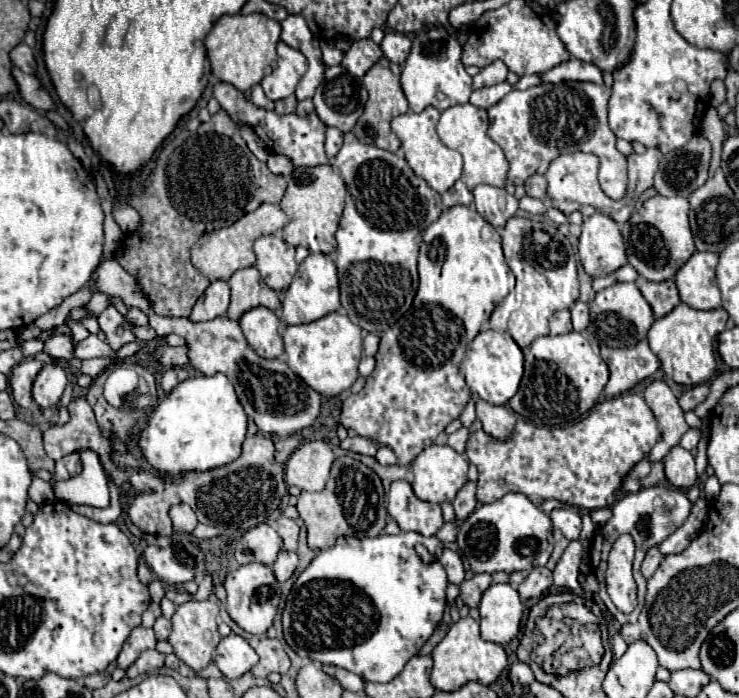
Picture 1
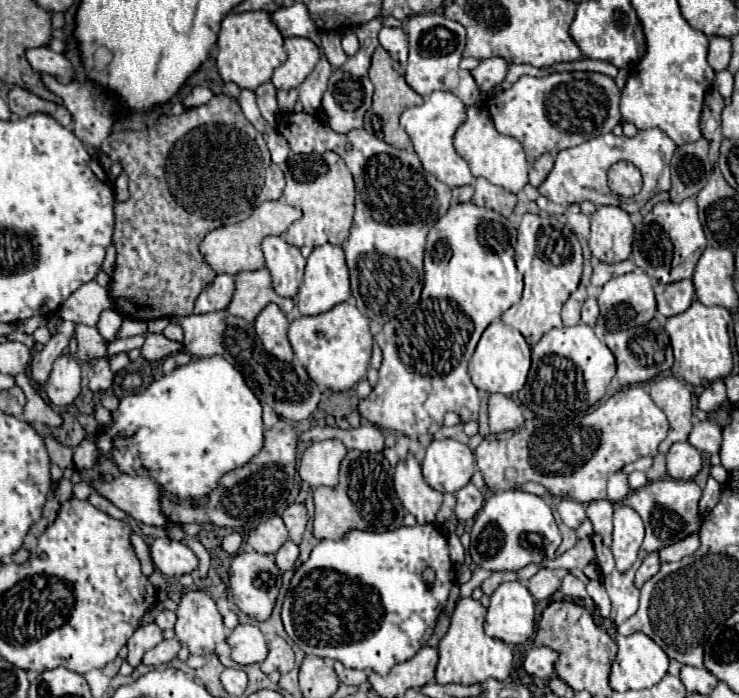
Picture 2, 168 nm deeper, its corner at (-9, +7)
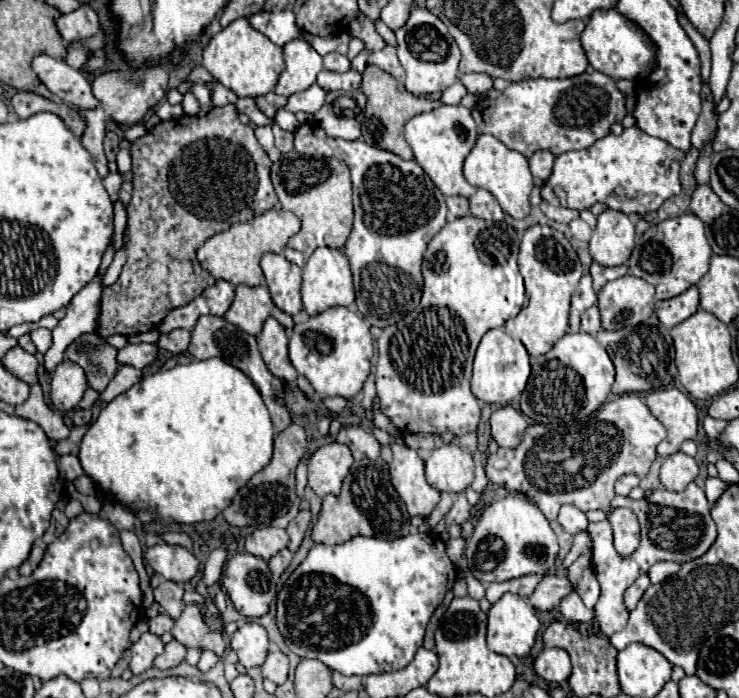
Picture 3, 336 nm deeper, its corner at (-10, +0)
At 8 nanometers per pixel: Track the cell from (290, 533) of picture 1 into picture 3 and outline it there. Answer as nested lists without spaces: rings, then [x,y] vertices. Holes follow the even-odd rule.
[[[300,510],[298,516],[286,528],[288,530],[288,536],[290,536],[290,544],[288,544],[290,552],[296,552],[300,548],[302,538],[304,538],[304,532],[308,530],[308,526],[310,526],[310,512],[308,510]]]

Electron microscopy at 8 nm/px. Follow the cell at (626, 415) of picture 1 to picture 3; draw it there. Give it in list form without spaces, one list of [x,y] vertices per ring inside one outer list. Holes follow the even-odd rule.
[[[622,394],[608,400],[582,424],[566,428],[528,426],[516,448],[498,448],[496,454],[486,458],[486,476],[496,486],[504,484],[512,492],[530,496],[548,520],[556,520],[562,504],[572,504],[582,512],[604,510],[612,524],[616,552],[630,556],[640,544],[640,526],[632,510],[610,508],[614,482],[630,472],[646,476],[656,458],[656,446],[664,438],[666,428],[650,412],[644,398]]]

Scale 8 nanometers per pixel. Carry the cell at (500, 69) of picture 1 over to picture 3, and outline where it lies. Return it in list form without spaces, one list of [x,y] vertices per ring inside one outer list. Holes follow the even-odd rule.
[[[482,72],[464,74],[460,80],[462,80],[462,84],[468,88],[468,92],[474,94],[474,96],[478,96],[478,98],[486,98],[488,90],[494,88],[492,76],[486,76],[486,74],[482,74]]]

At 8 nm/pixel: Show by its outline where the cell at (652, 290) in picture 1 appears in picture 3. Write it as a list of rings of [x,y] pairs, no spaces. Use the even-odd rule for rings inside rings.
[[[692,286],[680,296],[656,302],[656,316],[666,328],[674,328],[698,310],[698,288]]]

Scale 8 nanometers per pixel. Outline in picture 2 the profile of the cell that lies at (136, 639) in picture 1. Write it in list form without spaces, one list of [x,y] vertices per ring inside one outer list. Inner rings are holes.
[[[149,623],[149,625],[137,629],[137,631],[133,633],[133,637],[129,639],[129,643],[127,643],[127,649],[129,649],[127,663],[129,663],[131,667],[141,665],[143,655],[145,655],[151,647],[155,647],[157,643],[161,643],[161,641],[163,641],[163,631],[161,631],[155,623]]]

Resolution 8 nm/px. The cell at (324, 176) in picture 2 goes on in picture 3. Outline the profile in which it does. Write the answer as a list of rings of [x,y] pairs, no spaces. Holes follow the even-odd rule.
[[[292,150],[274,162],[272,182],[282,210],[290,210],[302,220],[302,228],[288,240],[288,248],[302,252],[308,258],[316,246],[342,248],[346,244],[352,232],[354,211],[350,170],[342,160],[304,158]]]

